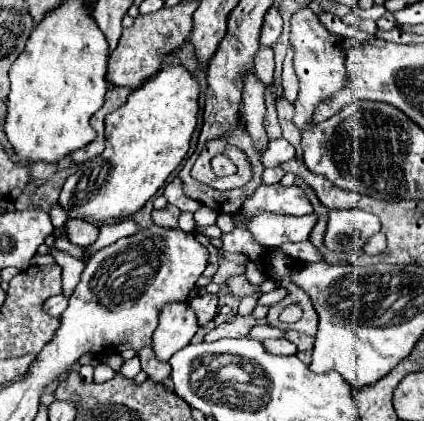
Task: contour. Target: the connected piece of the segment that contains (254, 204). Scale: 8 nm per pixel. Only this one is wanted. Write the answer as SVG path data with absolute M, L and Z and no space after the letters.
M281 183L263 185L249 197L239 215L253 215L257 211L273 211L283 215L307 215L313 211L305 191L297 185L283 187Z

